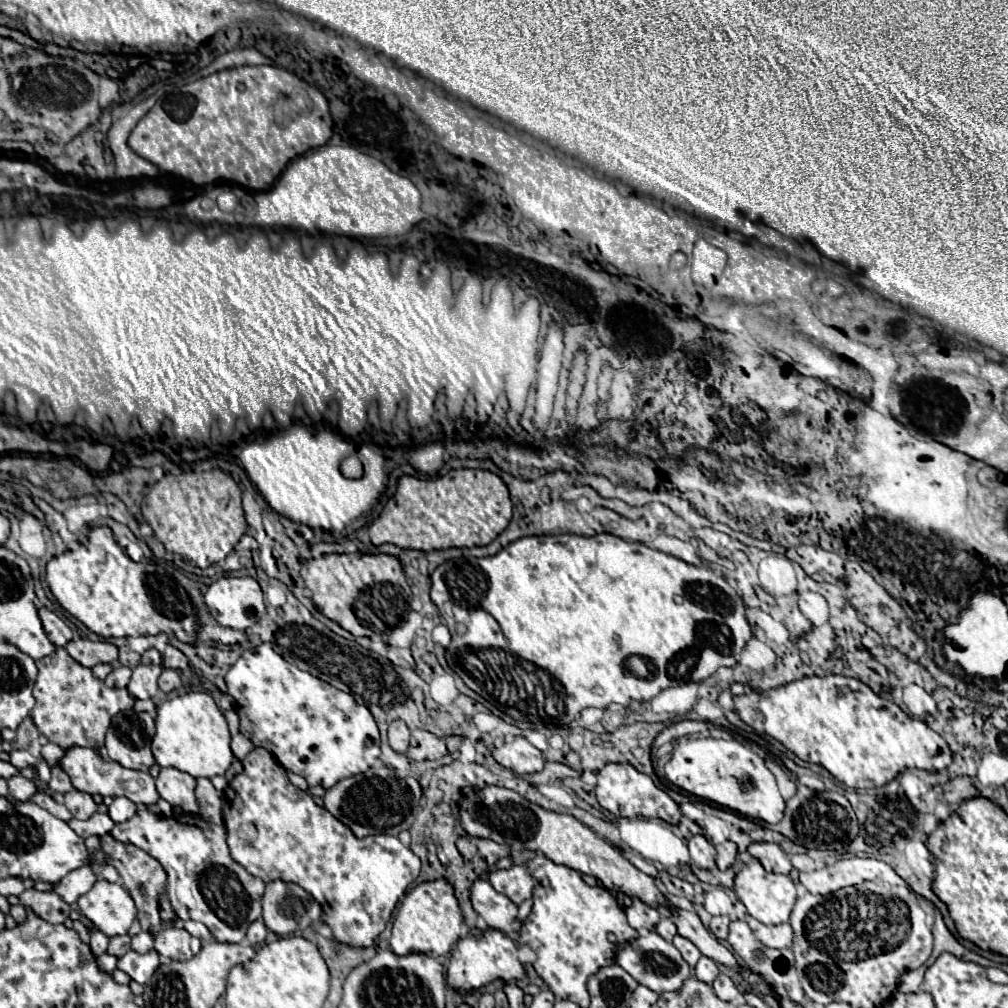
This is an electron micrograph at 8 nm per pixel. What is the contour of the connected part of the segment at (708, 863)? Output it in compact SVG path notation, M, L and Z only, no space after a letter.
M693 835L689 839L689 853L691 853L691 859L697 867L701 867L701 869L713 869L715 867L717 851L715 851L713 843L709 843L703 835Z

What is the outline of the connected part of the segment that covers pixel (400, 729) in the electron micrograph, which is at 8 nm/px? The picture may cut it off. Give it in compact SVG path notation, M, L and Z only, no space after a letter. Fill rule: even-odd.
M399 719L389 725L389 745L397 753L405 753L409 747L409 729Z

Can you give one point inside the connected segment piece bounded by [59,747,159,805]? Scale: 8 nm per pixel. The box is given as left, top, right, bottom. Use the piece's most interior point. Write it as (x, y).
(88, 771)

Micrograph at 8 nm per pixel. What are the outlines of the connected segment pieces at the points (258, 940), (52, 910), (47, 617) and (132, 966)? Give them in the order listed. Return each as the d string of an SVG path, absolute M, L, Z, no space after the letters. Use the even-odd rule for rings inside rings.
M257 919L249 925L249 931L247 931L247 943L251 945L261 945L265 941L265 935L267 935L267 927L263 923L263 919Z
M25 889L19 895L19 899L21 899L21 905L29 907L49 923L63 923L71 913L71 907L55 891L41 893L37 889Z
M41 607L39 609L39 619L43 623L43 629L49 637L49 641L57 647L65 647L69 641L71 641L71 629L49 609Z
M131 949L123 957L119 957L117 967L121 971L125 971L137 983L145 985L153 977L155 969L159 967L159 953L155 953L155 949L151 949L147 953L137 953Z

